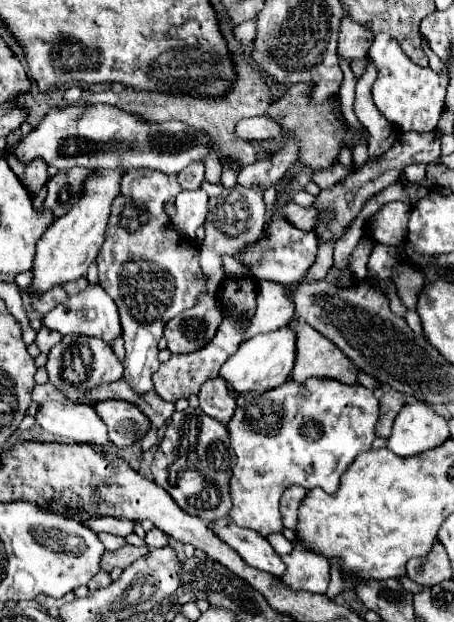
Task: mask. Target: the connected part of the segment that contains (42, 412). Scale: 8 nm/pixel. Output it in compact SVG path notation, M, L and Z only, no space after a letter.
M49 401L41 403L35 413L37 423L67 441L87 443L93 447L109 445L107 427L95 415L95 409L89 405L75 405L69 401Z

